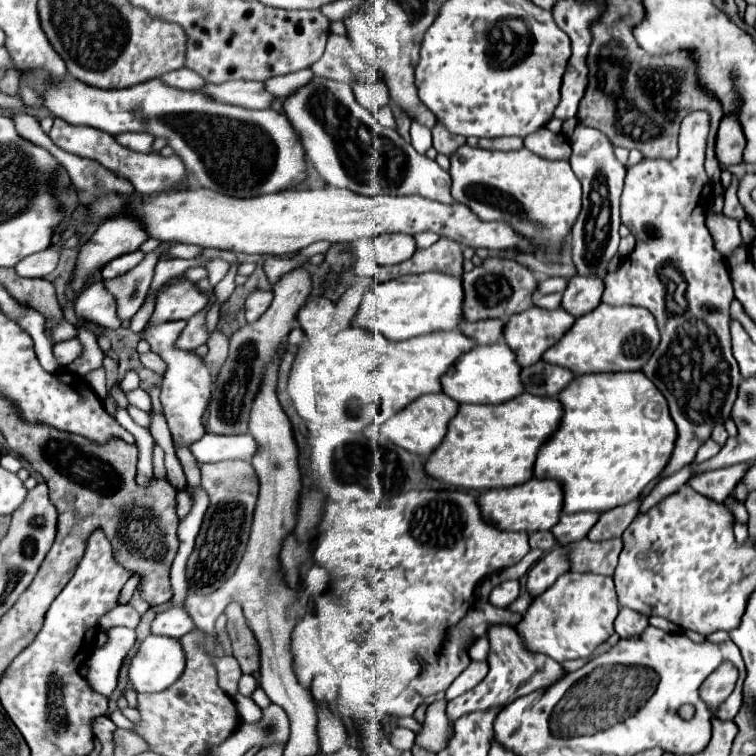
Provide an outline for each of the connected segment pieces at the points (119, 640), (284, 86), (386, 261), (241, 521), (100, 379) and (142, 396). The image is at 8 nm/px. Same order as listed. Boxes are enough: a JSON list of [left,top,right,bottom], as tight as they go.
[[87,627,135,697],[263,69,313,97],[359,235,417,265],[187,461,259,595],[85,369,107,399],[127,389,151,413]]

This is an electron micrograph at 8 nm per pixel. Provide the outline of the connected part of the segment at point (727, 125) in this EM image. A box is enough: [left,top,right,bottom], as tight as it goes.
[715,115,746,167]

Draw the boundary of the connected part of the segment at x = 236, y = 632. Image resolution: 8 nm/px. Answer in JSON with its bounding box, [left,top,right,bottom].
[225,603,259,673]

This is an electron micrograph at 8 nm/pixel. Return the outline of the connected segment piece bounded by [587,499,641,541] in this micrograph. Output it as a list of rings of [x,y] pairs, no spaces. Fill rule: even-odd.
[[[639,499],[633,503],[627,503],[625,507],[615,507],[613,511],[605,511],[595,527],[589,531],[587,539],[589,541],[607,541],[613,537],[621,537],[621,533],[631,525],[631,521],[637,515],[637,507],[641,505]]]

